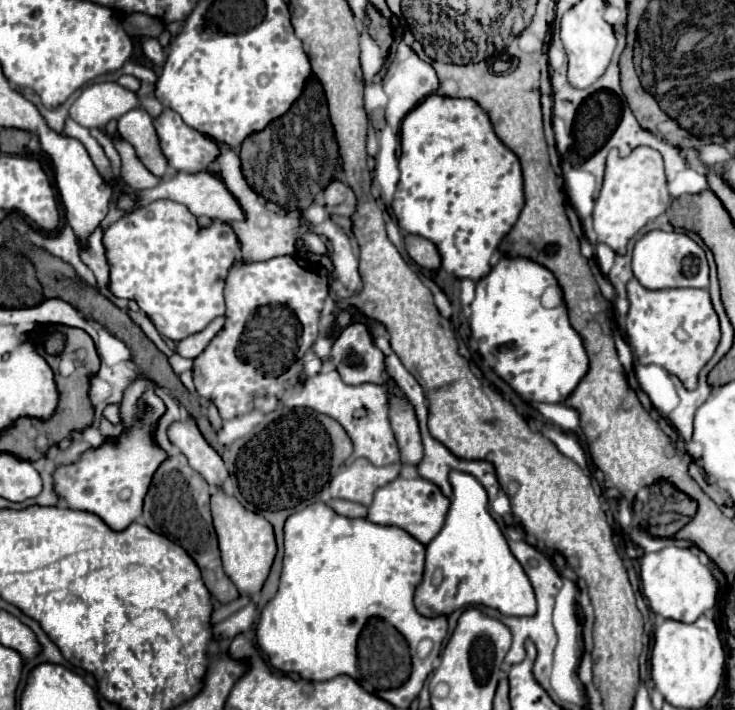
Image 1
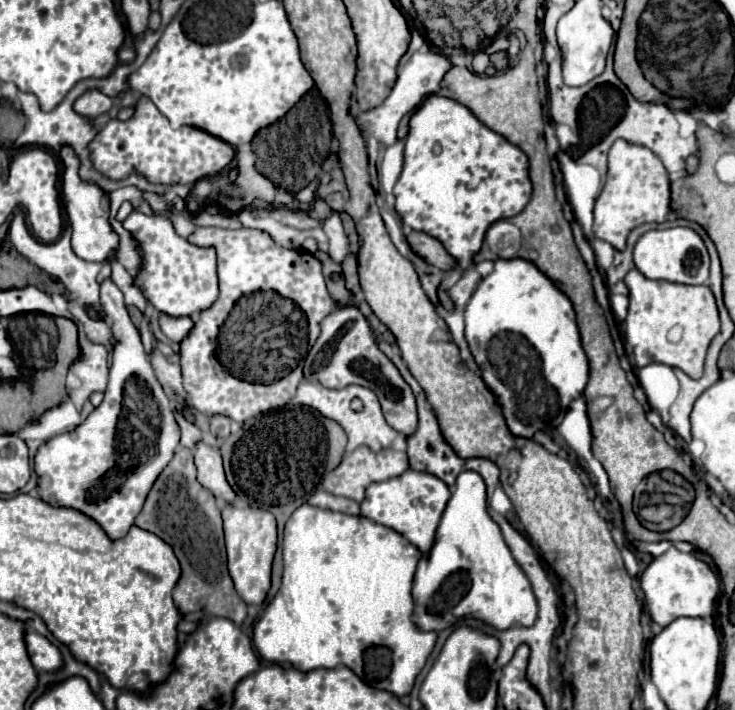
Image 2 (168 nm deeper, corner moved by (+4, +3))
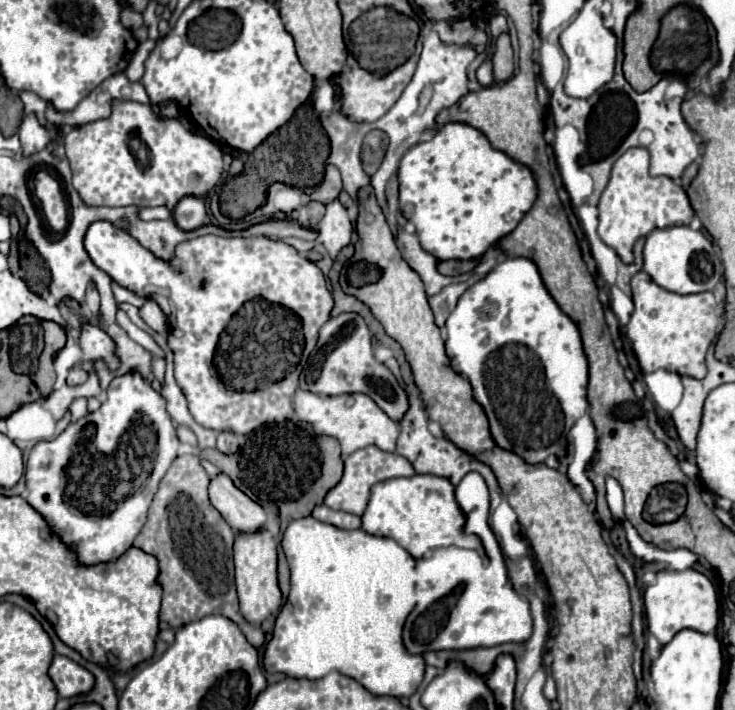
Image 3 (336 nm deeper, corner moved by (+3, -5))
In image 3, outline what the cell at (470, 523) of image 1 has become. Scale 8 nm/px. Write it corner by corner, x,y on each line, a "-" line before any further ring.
470,472
460,480
460,484
456,486
456,502
466,514
466,532
480,536
484,552
450,546
450,548
436,548
434,556
426,560
416,560
416,568
414,568
416,570
416,606
408,614
404,632
402,632
404,648
410,654
424,654
424,652
438,652
438,650
492,648
492,646
506,644
506,642
528,640
532,632
532,616
530,616
528,600
512,588
508,580
508,572
506,572
504,554
500,550
500,544
494,532
490,530
488,488
482,476
478,476
478,472

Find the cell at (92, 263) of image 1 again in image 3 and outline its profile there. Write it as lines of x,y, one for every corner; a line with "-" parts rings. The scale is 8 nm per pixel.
138,372
114,378
108,400
88,416
70,424
54,440
38,442
26,462
26,502
48,522
50,530
76,552
80,564
102,564
122,556
146,524
148,508
158,484
178,456
178,436
166,412
166,400

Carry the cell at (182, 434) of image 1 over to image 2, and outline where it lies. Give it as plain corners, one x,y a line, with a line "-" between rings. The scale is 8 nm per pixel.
205,442
195,444
195,466
197,466
197,480
201,486
213,492
219,504
229,504
235,500
233,488
225,480
221,452

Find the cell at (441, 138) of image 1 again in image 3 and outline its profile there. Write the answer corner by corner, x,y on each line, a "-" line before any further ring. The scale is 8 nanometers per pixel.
460,122
444,124
430,142
420,142
410,148
400,162
398,180
400,204
416,206
410,222
416,226
422,248
426,248
426,252
438,260
480,258
492,244
508,236
518,226
536,200
536,182
532,172
504,152
494,150
482,132

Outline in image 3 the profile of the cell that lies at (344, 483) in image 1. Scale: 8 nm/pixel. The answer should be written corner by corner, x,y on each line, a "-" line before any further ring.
360,448
358,452
352,452
346,460
344,460
344,476
342,480
326,494
324,504
334,508
334,510
342,510
342,512
350,512
356,516
362,516
368,504
368,496
370,496
370,488
378,482
390,480
390,478
400,478
400,476
414,476
414,468
412,464
400,456
400,454
390,454
390,452
382,452
380,448

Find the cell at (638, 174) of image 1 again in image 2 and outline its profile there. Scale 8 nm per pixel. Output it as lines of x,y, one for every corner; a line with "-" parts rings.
617,140
609,150
605,186
595,202
593,234
613,248
623,250
627,234
645,222
663,222
669,212
669,178
663,162
645,146

